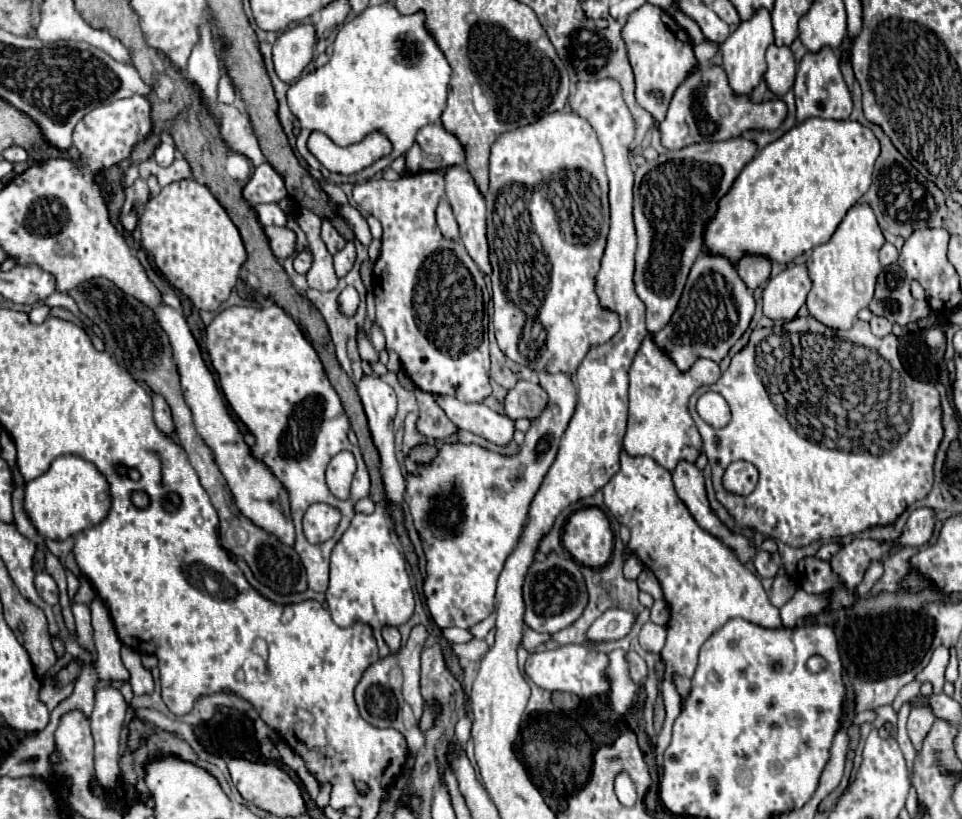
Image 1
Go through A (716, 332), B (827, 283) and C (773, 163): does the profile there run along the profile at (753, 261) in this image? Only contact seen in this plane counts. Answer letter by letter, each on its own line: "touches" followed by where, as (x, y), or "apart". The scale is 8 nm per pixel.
A: touches (741, 279)
B: apart
C: touches (755, 254)

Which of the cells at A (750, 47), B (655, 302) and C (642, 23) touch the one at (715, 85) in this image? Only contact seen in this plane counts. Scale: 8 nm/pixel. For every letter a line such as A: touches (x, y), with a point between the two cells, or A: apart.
A: touches (730, 84)
B: touches (703, 142)
C: touches (674, 92)

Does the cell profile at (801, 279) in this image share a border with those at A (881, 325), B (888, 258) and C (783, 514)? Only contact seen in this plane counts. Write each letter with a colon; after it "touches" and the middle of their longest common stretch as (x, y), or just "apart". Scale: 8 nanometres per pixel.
A: apart
B: apart
C: touches (786, 320)

